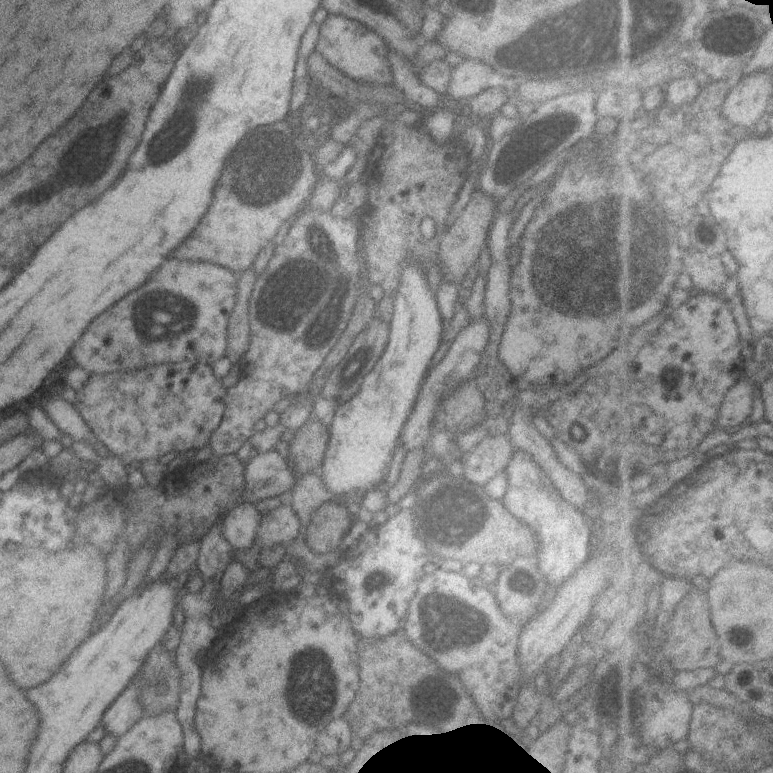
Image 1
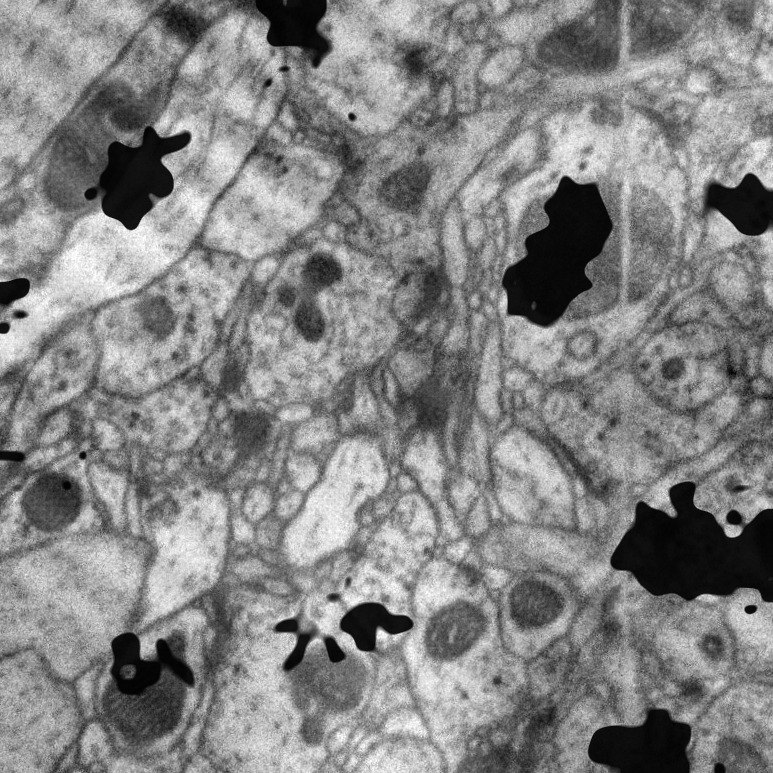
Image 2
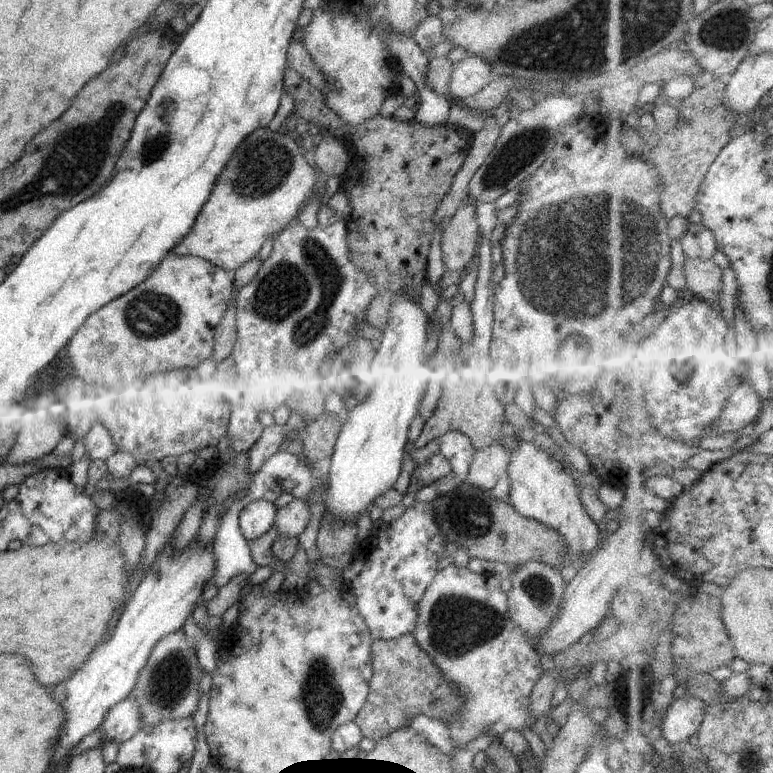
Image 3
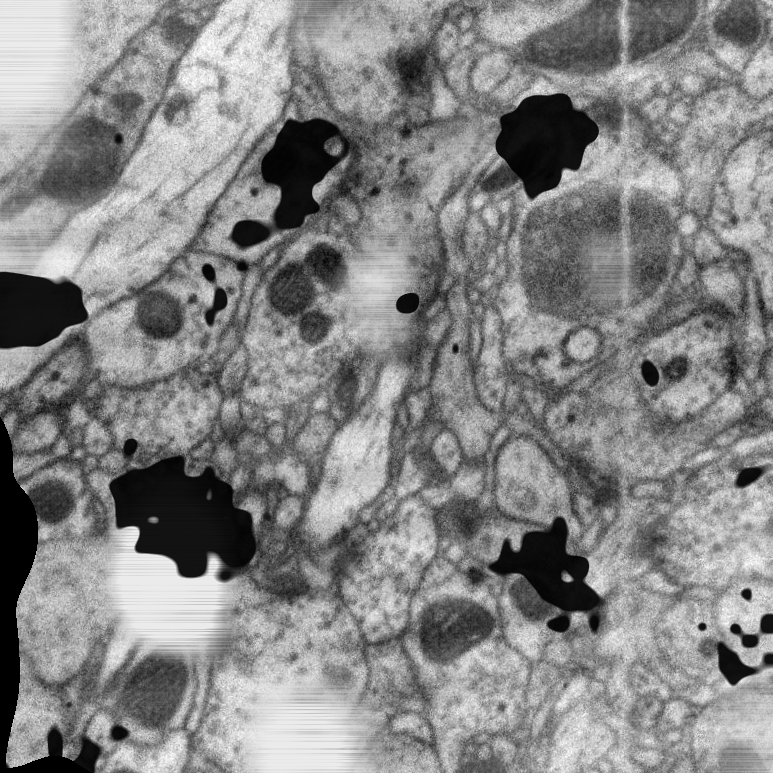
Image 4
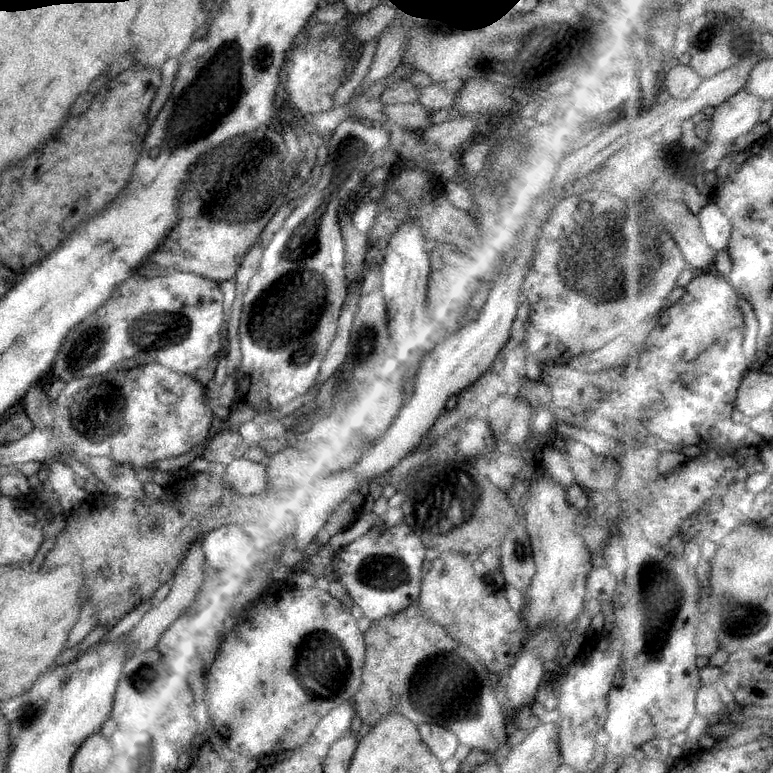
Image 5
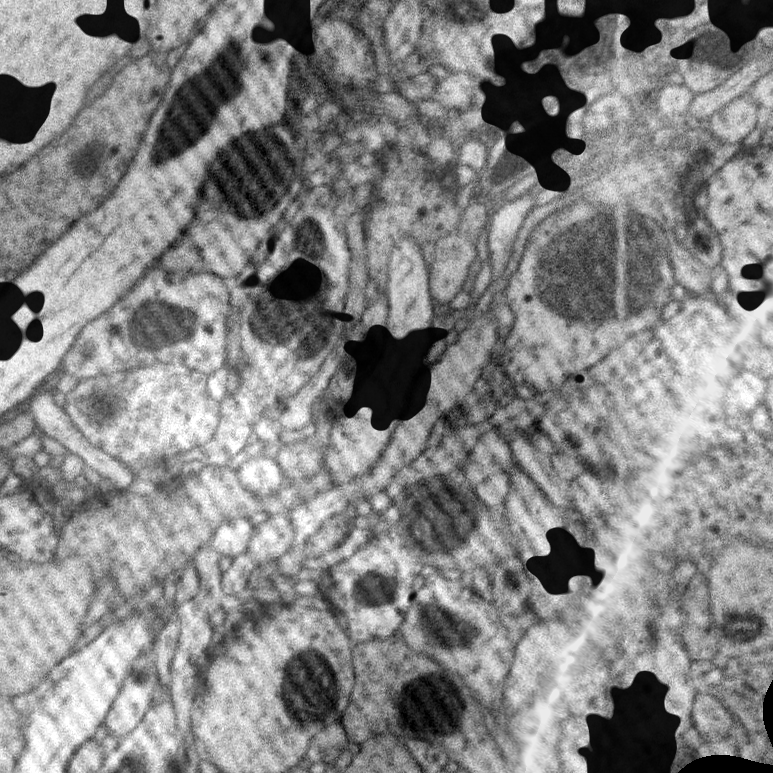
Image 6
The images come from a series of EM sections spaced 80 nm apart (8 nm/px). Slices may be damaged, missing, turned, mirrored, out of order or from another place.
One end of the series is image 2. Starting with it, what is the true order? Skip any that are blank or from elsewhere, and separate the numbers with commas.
2, 4, 3, 1, 6, 5

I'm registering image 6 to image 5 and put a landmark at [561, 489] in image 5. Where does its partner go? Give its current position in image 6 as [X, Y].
[550, 507]

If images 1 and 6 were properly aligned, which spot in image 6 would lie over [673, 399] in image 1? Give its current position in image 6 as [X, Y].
[674, 409]

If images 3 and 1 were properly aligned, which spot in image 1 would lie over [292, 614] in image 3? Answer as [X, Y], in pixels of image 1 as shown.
[282, 615]

